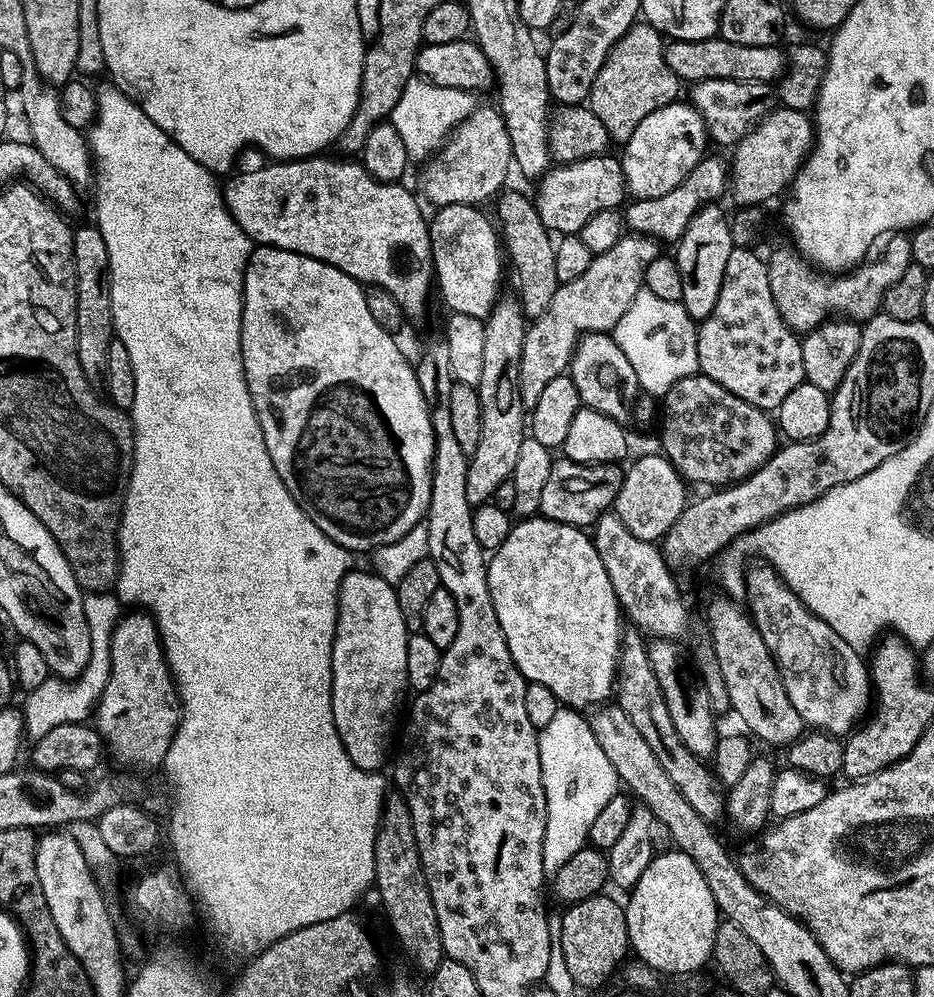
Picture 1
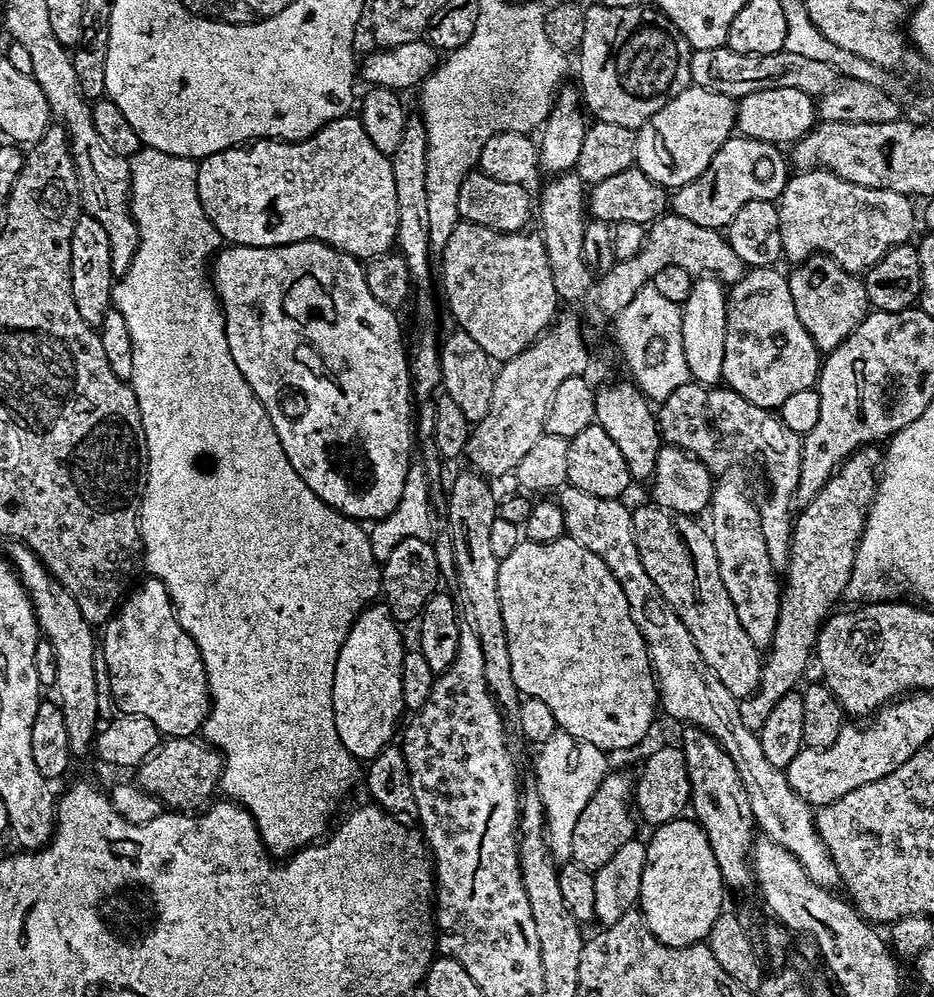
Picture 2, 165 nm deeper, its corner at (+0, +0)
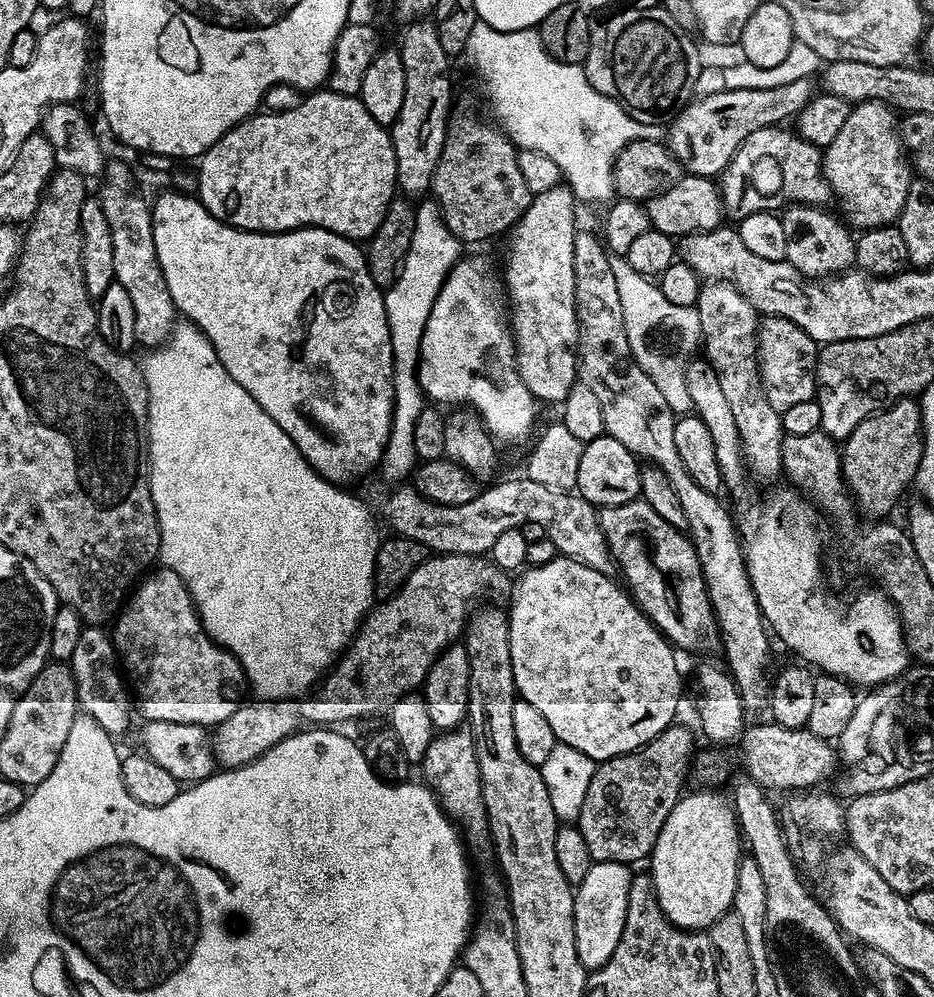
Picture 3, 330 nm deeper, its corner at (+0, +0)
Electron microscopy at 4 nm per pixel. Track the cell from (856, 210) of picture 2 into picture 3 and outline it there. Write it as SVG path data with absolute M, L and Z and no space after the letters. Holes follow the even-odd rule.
M863 100L861 104L849 107L846 122L842 130L838 130L838 138L823 149L822 163L824 177L832 188L832 196L840 199L843 219L853 229L867 230L892 226L899 221L902 206L906 202L906 190L910 190L910 182L914 179L910 160L906 157L906 149L898 131L898 116L891 104L883 104L877 100Z

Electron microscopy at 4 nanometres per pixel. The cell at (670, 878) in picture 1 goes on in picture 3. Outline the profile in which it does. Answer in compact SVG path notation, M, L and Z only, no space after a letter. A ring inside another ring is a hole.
M716 790L700 791L704 792L689 791L681 795L674 810L670 810L670 818L666 818L650 857L652 885L666 918L672 924L689 930L707 930L723 912L731 909L742 855L742 833L737 827L733 805L712 792Z

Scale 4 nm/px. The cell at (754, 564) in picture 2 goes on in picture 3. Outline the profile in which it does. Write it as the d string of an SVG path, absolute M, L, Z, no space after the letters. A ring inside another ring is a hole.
M708 282L701 287L695 309L700 319L702 350L718 374L726 402L734 413L734 426L738 426L745 465L760 476L779 477L786 433L781 413L770 406L770 398L764 393L764 379L760 376L761 313L736 285L719 282Z

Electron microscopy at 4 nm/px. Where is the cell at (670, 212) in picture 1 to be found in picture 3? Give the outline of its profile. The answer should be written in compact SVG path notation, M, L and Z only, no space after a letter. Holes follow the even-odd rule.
M777 126L754 130L720 173L720 200L729 221L738 222L755 212L776 212L789 204L827 205L832 188L824 177L821 149L803 140L795 131L787 132L786 129Z

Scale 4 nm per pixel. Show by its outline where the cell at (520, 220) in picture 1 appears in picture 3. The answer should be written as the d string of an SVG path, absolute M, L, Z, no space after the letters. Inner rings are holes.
M459 104L451 109L448 117L442 154L438 158L438 166L434 166L430 196L440 207L450 234L468 245L476 244L479 240L488 240L491 236L503 237L520 221L522 214L530 206L534 193L526 186L526 178L522 178L522 172L518 170L516 145L491 119L483 120L470 105Z

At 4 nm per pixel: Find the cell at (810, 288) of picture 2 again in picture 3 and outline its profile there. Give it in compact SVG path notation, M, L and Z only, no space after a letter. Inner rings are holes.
M789 204L780 216L782 231L786 233L784 259L804 276L827 278L849 271L856 263L856 242L849 225L824 211L828 210L811 204Z

